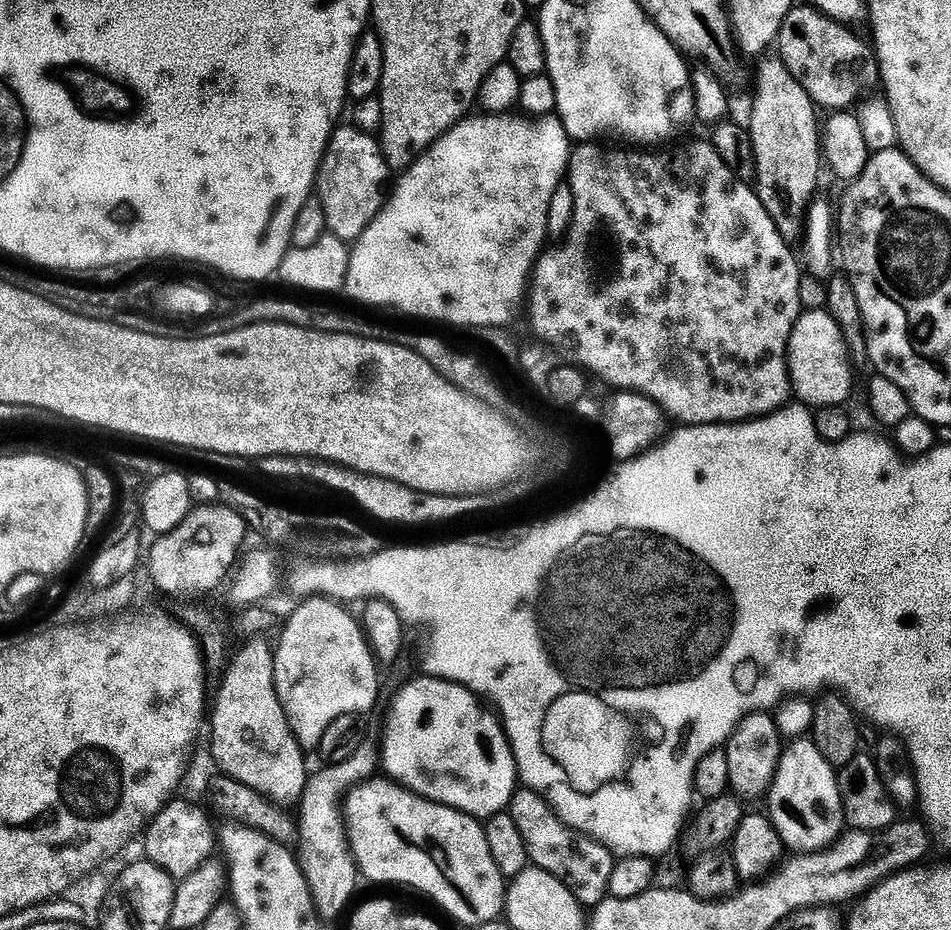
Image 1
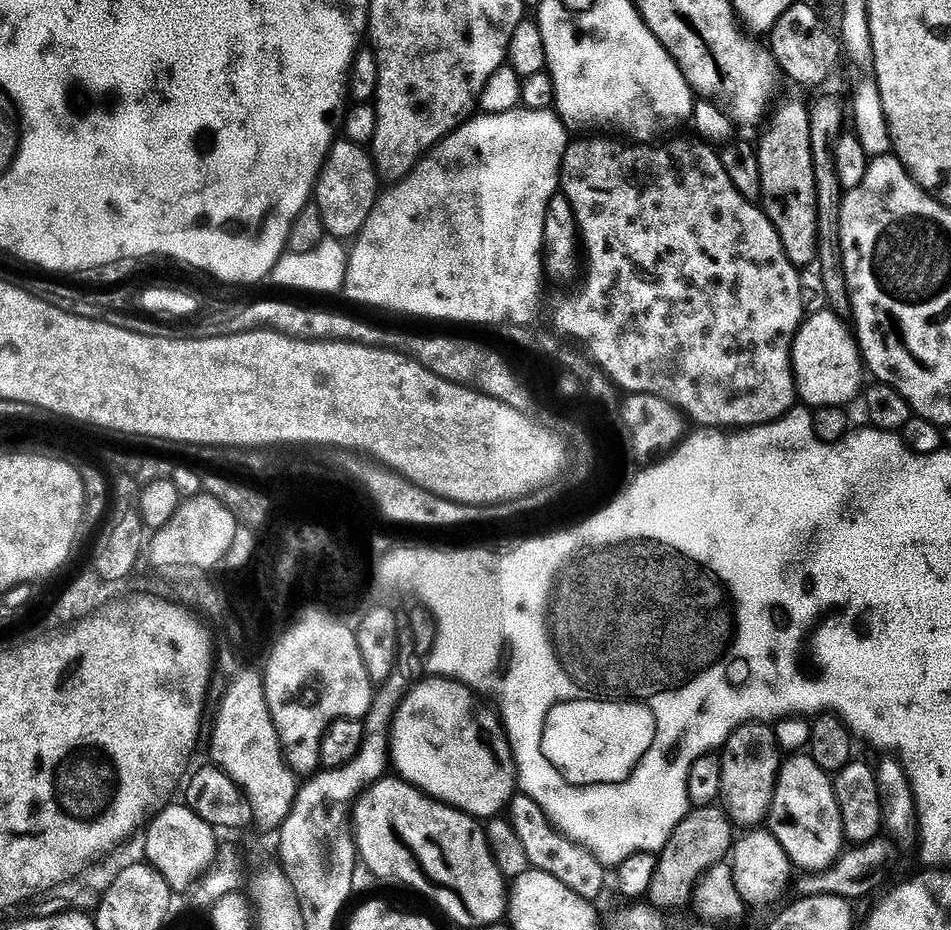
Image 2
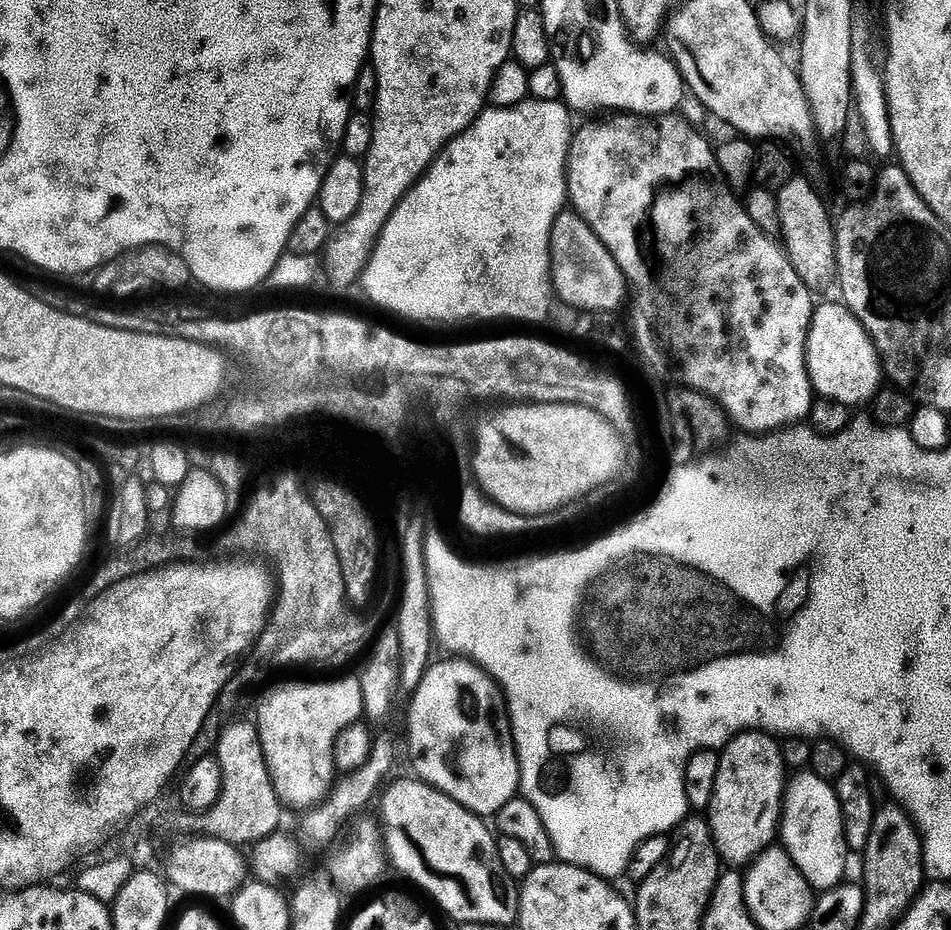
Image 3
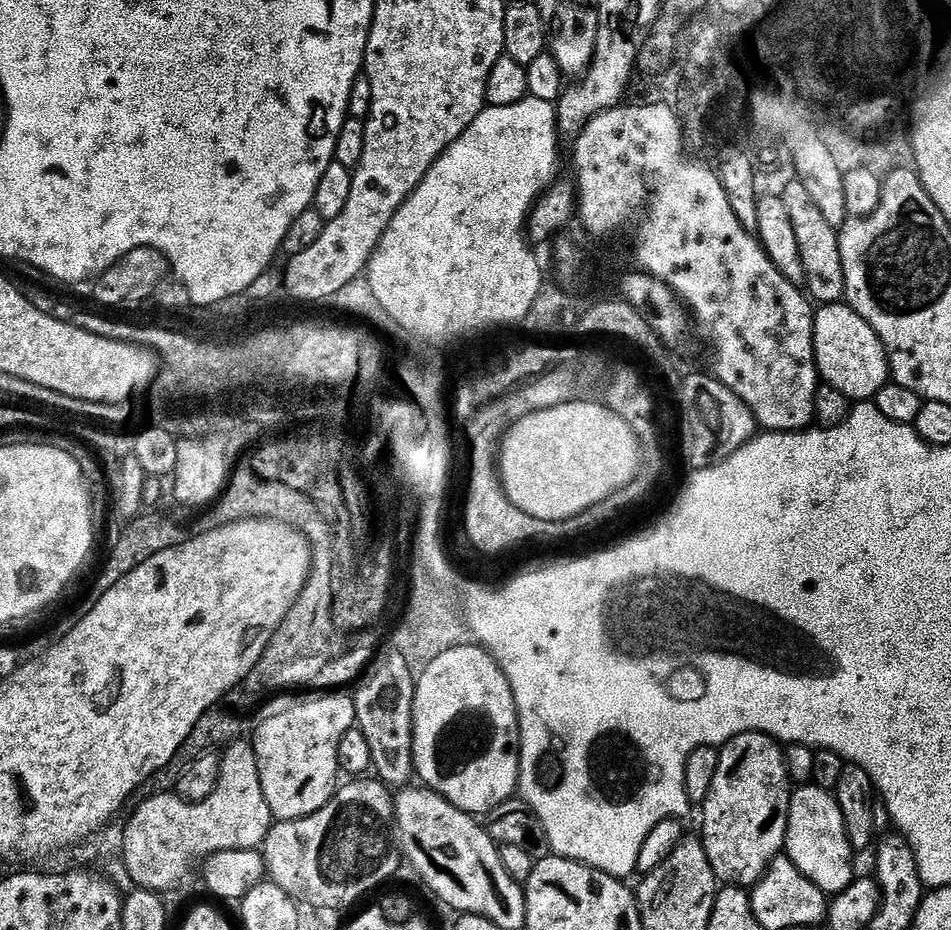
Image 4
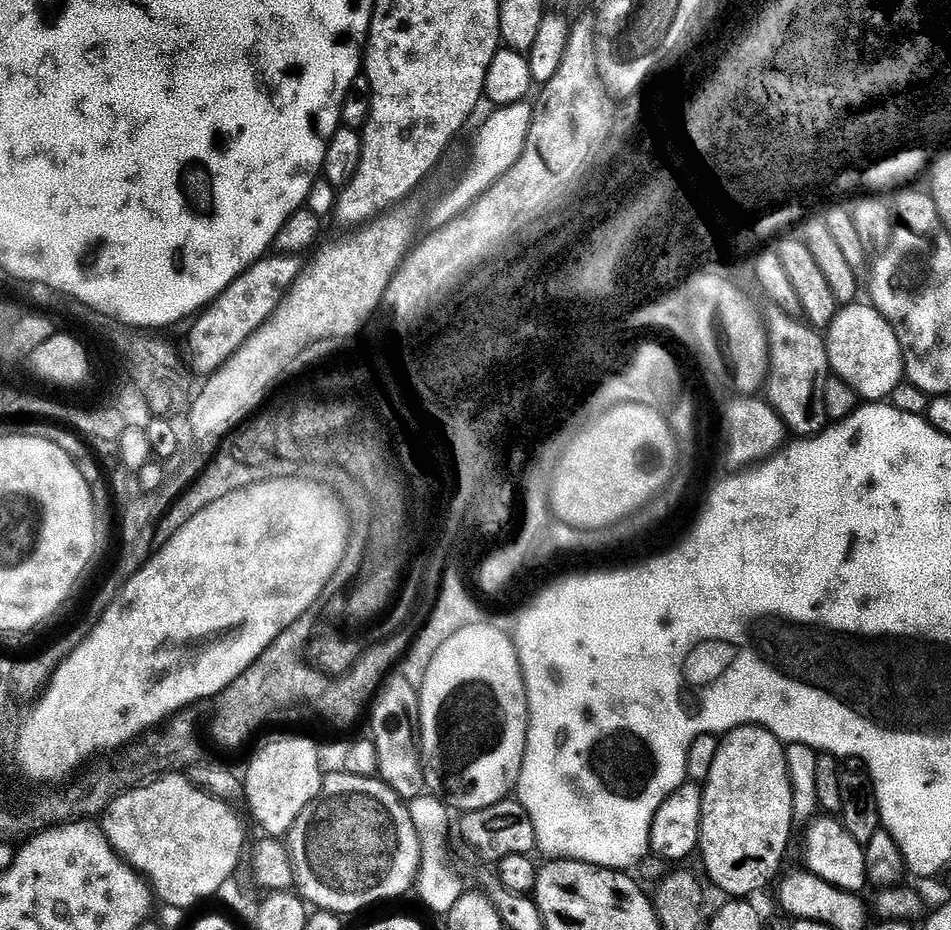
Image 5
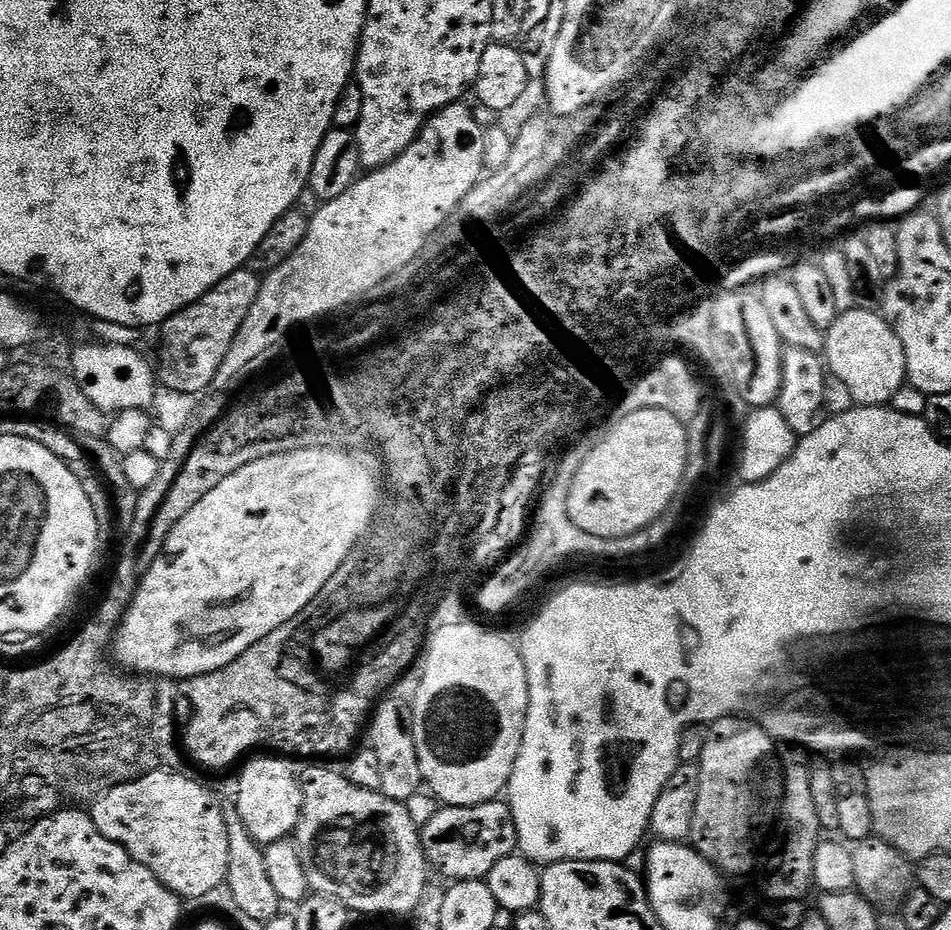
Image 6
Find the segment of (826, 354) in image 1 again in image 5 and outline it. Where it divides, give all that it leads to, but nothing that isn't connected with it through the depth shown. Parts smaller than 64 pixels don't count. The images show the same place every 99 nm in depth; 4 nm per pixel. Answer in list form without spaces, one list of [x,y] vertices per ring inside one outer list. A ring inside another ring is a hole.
[[[857,302],[845,304],[837,311],[832,325],[826,329],[826,343],[828,346],[828,367],[840,380],[844,380],[857,394],[857,397],[864,402],[884,402],[889,399],[894,390],[904,379],[904,359],[898,338],[882,318],[877,308],[872,307],[868,302]]]

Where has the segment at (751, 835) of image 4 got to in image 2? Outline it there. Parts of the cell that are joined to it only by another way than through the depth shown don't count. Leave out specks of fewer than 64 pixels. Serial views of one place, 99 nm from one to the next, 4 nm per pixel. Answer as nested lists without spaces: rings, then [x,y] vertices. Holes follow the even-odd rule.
[[[764,722],[744,724],[724,743],[719,753],[721,790],[719,799],[729,820],[740,830],[756,830],[768,819],[776,781],[780,779],[782,753],[776,741],[776,729]]]

